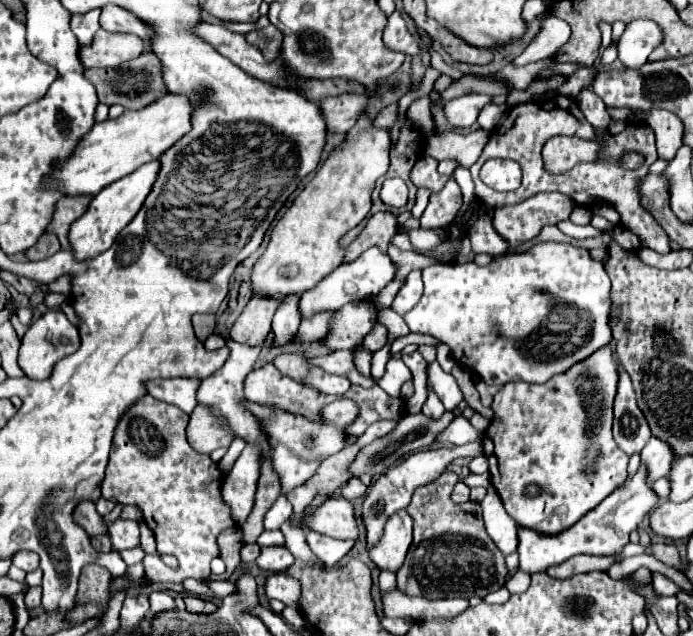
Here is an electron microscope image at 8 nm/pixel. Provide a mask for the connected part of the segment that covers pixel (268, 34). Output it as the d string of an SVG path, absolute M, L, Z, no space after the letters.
M272 24L263 28L263 30L255 30L253 34L245 34L245 40L251 44L259 44L259 48L263 50L265 54L265 60L274 60L281 50L281 44L283 41L283 35L281 32Z

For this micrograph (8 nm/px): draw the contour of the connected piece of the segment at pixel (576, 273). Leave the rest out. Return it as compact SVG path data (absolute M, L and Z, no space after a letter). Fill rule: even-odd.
M539 242L539 244L535 244L535 246L531 246L531 248L529 248L529 250L527 250L527 252L521 252L521 254L507 254L507 256L499 256L499 258L495 258L495 260L493 260L493 262L491 262L491 264L489 264L489 266L477 266L477 264L475 264L475 262L467 262L467 264L437 264L437 266L429 266L429 268L425 268L425 270L423 270L423 282L425 282L425 292L423 292L423 296L421 296L421 300L419 300L419 304L417 304L417 306L415 306L415 308L413 308L413 310L411 310L411 312L407 312L407 314L405 314L405 322L407 322L407 326L409 326L409 330L411 330L411 332L417 332L417 334L429 334L429 336L433 336L433 338L437 338L437 340L441 340L441 342L445 342L445 344L447 344L447 346L449 346L449 348L451 348L451 354L453 354L453 358L455 358L455 360L457 360L457 362L459 362L459 364L461 364L461 366L465 366L465 368L467 368L467 370L471 370L471 372L475 372L475 374L477 374L477 376L479 376L479 378L481 378L481 380L483 380L483 382L485 382L485 384L489 384L489 386L503 386L503 384L507 384L507 382L529 382L529 384L545 384L545 382L547 382L547 380L549 380L549 378L551 378L551 376L555 376L555 374L561 374L561 372L565 372L565 370L567 370L567 368L571 368L571 366L573 366L573 364L575 364L575 362L577 362L577 360L583 360L583 358L585 358L585 356L589 356L589 352L595 352L595 350L597 350L597 348L601 348L601 344L611 344L611 342L613 342L613 340L611 340L611 328L609 328L609 288L611 288L611 282L609 282L609 276L607 276L607 272L605 272L605 266L603 266L603 264L601 264L601 262L597 262L597 260L593 260L593 258L591 258L591 254L589 254L589 250L585 250L585 248L577 248L577 246L573 246L573 244L561 244L561 242ZM555 304L565 304L565 306L575 306L575 308L579 308L579 310L583 310L583 312L585 312L585 314L587 314L587 316L589 316L589 320L591 320L591 324L589 324L589 336L587 336L587 338L585 338L585 344L581 344L581 336L585 336L585 324L581 324L581 316L579 316L579 318L577 318L577 320L579 320L579 322L577 322L577 326L575 326L575 320L573 320L573 322L551 322L551 320L547 320L547 316L549 316L549 312L551 312L551 308L553 308L553 306L555 306Z

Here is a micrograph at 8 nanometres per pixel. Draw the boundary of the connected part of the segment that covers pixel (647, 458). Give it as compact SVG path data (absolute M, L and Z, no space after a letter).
M651 438L649 444L641 450L641 464L645 464L647 484L651 484L669 474L673 464L673 452L669 452L669 446L663 440Z

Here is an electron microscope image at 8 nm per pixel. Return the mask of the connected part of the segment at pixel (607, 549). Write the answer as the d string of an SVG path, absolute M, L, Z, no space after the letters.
M643 468L637 470L637 474L627 480L617 492L605 498L605 504L599 504L593 508L593 512L585 514L577 524L569 526L567 530L559 534L539 534L537 530L517 526L519 536L519 568L533 574L543 572L553 564L561 564L563 560L575 556L575 554L597 554L597 556L617 556L621 548L629 542L629 532L639 526L639 522L659 504L659 498L655 492L645 484L645 472Z

